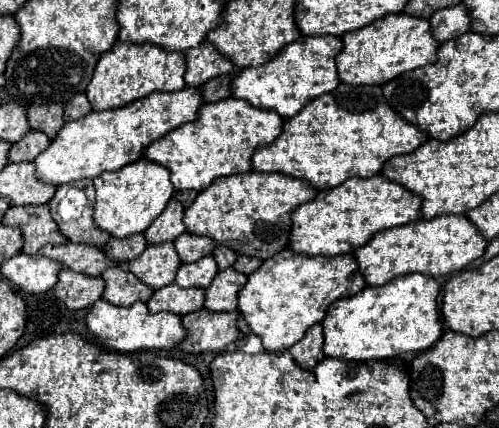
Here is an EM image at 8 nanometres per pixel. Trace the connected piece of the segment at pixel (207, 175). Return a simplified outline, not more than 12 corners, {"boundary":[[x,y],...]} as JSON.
{"boundary":[[230,97],[154,141],[144,159],[176,191],[252,171],[282,129],[274,111]]}

